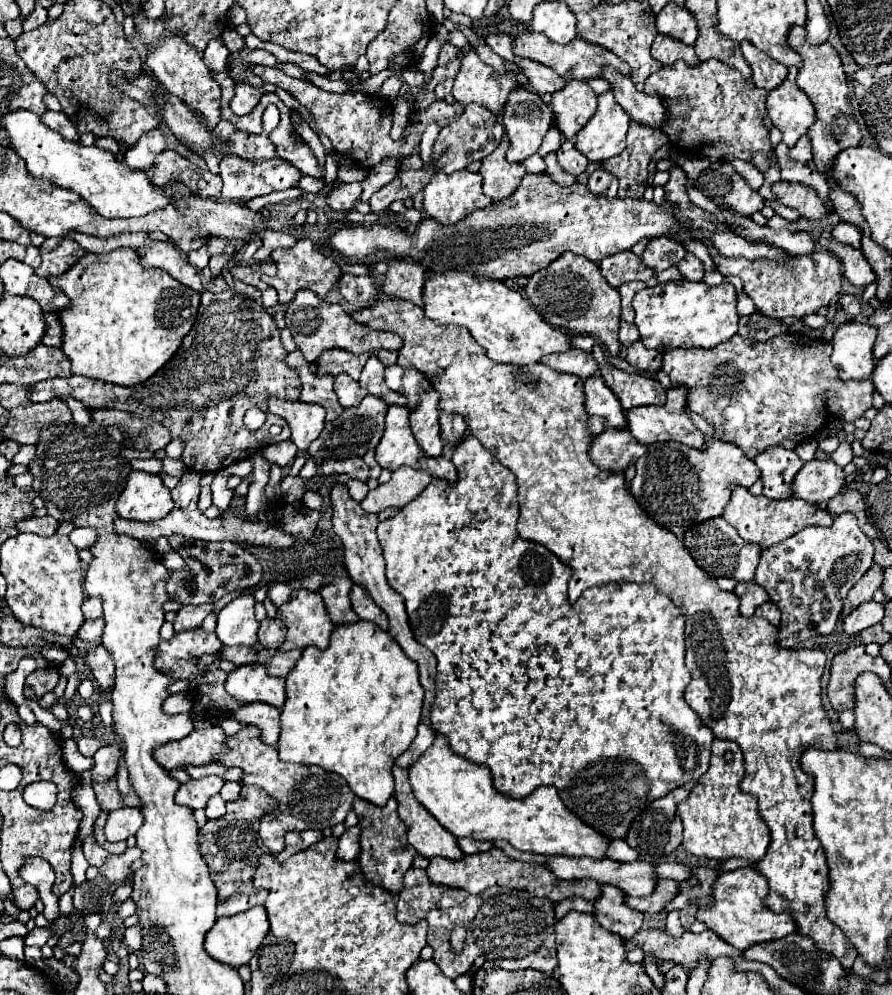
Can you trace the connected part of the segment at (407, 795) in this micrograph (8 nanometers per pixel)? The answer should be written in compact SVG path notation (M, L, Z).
M393 766L393 776L395 776L395 798L399 802L399 816L407 826L407 840L413 848L417 848L417 854L425 856L425 858L435 858L435 856L445 856L449 860L459 860L463 858L463 852L457 846L455 836L445 830L431 814L429 810L425 810L421 806L421 802L417 802L415 794L411 792L411 784L409 784L409 768L401 768L401 766Z

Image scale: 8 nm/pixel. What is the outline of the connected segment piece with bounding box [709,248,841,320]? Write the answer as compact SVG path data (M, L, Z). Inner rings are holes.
M709 248L709 254L723 276L735 274L743 280L745 294L753 300L757 310L777 320L783 320L789 316L803 318L803 316L815 314L821 306L829 306L829 302L841 292L841 264L827 250L813 252L809 256L789 258L785 266L779 266L777 262L771 262L771 260L725 258L721 254L715 254L713 248Z

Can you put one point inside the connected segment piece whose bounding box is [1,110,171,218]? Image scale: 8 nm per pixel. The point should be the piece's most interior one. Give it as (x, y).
(114, 190)

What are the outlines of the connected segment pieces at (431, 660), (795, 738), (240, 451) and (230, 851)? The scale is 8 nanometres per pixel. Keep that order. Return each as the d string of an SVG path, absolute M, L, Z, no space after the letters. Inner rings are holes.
M333 482L333 488L331 488L331 508L333 508L333 532L343 542L345 566L347 566L353 582L365 586L367 592L371 594L371 598L389 616L389 634L399 642L399 646L403 648L403 652L411 660L417 662L419 676L421 676L421 686L425 688L423 712L431 712L431 706L433 706L433 700L435 700L435 656L429 650L425 650L425 646L421 646L413 638L413 632L411 632L411 628L407 624L407 612L405 612L403 598L397 592L393 592L391 586L387 584L387 578L385 578L385 560L383 560L381 546L379 546L377 534L375 534L375 528L379 524L377 514L369 514L369 512L361 510L361 504L349 496L347 486L345 484L339 484L339 482Z
M377 300L373 306L369 308L361 308L361 310L355 310L351 312L353 320L359 322L359 324L365 324L373 330L389 330L389 332L395 332L403 338L403 348L399 350L399 358L397 358L397 364L401 366L411 366L411 368L417 368L421 374L425 374L433 388L441 394L441 408L447 410L447 412L455 412L455 414L461 414L469 426L469 430L479 438L479 442L503 464L507 466L515 478L517 478L517 486L519 486L519 506L521 506L521 514L519 514L519 522L517 522L517 532L521 538L525 540L533 540L533 542L539 542L543 546L547 546L555 556L561 558L561 562L565 562L567 566L573 568L573 576L569 580L569 600L575 602L581 592L589 586L601 586L601 584L609 584L609 582L637 582L637 584L653 584L657 590L661 590L665 596L669 596L673 600L673 604L683 610L683 616L689 620L687 626L685 626L685 646L687 646L687 654L685 654L685 662L687 666L691 666L691 682L685 690L685 702L701 716L701 720L713 730L713 734L717 738L725 738L725 740L733 740L741 746L743 750L743 756L745 756L745 776L741 780L741 790L747 792L747 794L753 794L757 796L757 804L759 804L759 816L761 820L769 826L771 830L771 842L769 842L769 848L767 848L767 854L757 862L757 870L765 876L767 884L769 884L769 894L765 898L765 906L773 912L789 912L797 924L797 934L801 936L807 936L815 942L815 946L819 950L825 950L827 954L833 954L833 958L837 958L841 962L841 966L845 966L847 972L851 972L851 966L853 966L853 960L857 958L857 952L853 948L851 942L847 942L845 934L841 932L839 926L835 926L833 922L829 922L827 918L827 912L825 912L825 896L829 892L829 870L827 870L827 860L825 860L825 854L823 854L823 848L821 848L821 842L817 840L815 832L813 832L813 818L811 818L811 796L813 796L813 784L815 784L815 778L813 774L807 774L801 770L801 756L807 748L821 748L821 750L837 750L837 740L835 740L835 732L829 724L829 718L821 706L821 674L823 674L823 668L825 668L825 652L823 650L791 650L791 648L781 648L779 646L779 640L777 640L777 628L769 622L765 622L763 618L745 618L741 616L739 612L739 606L737 606L737 596L733 592L723 592L719 590L717 582L705 574L705 570L701 570L689 550L683 546L681 540L677 540L675 534L671 534L669 530L653 524L653 520L639 508L639 504L633 500L633 496L629 494L629 490L625 490L625 478L623 478L623 472L601 472L599 468L595 468L593 462L589 462L587 458L587 450L589 450L589 444L591 444L591 434L587 432L587 418L589 414L585 412L583 404L585 404L585 394L583 394L583 380L573 376L573 374L561 374L561 372L555 372L543 364L531 364L531 366L513 366L513 364L495 364L493 360L489 360L489 356L485 354L485 348L481 344L475 342L475 338L469 334L469 330L465 330L463 326L441 326L441 324L435 324L431 322L429 318L423 316L423 312L413 304L413 302L407 302L407 300Z
M227 290L227 292L221 292L221 294L213 294L213 292L203 292L201 294L201 304L199 304L199 312L197 312L197 318L195 318L195 326L193 326L193 330L183 338L183 344L181 344L181 348L175 352L175 356L159 370L159 372L155 372L149 380L145 380L143 384L137 384L137 386L115 386L115 384L109 384L109 382L101 382L101 380L93 380L93 378L85 378L85 376L71 376L71 378L53 378L53 380L45 380L45 382L39 382L39 384L35 384L33 388L31 388L31 398L33 398L33 402L49 402L49 400L53 400L53 398L59 398L59 396L71 396L71 398L75 398L75 400L79 400L79 402L83 402L83 406L85 408L111 408L111 410L125 410L125 412L131 412L131 414L135 414L135 416L147 416L147 418L153 418L153 420L157 420L157 422L161 422L163 426L167 426L169 428L169 432L171 432L171 440L175 440L175 438L179 438L179 440L183 440L185 442L185 448L183 448L183 454L181 454L181 460L187 464L187 468L189 470L195 470L195 472L217 472L217 470L223 470L223 468L227 468L227 466L231 466L233 462L237 462L237 460L243 460L243 458L249 458L249 456L253 456L255 452L259 452L263 446L267 446L267 444L273 444L273 442L281 442L281 440L287 440L289 436L291 436L291 430L289 430L289 426L287 426L287 422L283 420L283 418L273 418L273 416L269 416L267 420L265 420L265 424L259 428L259 430L255 430L255 432L251 432L251 430L247 430L245 428L245 424L243 424L243 414L251 408L251 406L257 406L257 408L261 408L261 410L267 410L267 398L269 396L277 396L277 398L283 398L283 400L297 400L299 398L299 378L297 378L297 374L283 362L283 358L285 358L285 348L283 348L283 344L281 344L281 340L279 340L279 328L275 326L275 320L273 320L273 316L259 304L259 302L255 302L255 300L251 300L251 298L247 298L247 296L243 296L243 294L237 294L235 290ZM271 426L281 426L281 432L279 432L279 436L271 436Z
M243 786L237 802L227 802L225 808L227 812L223 818L207 820L199 830L199 850L209 866L211 880L219 890L217 916L233 916L265 902L267 890L255 890L251 878L255 874L257 858L269 852L259 838L259 822L269 812L267 808L277 808L277 802L273 802L263 790L257 790L257 786Z

